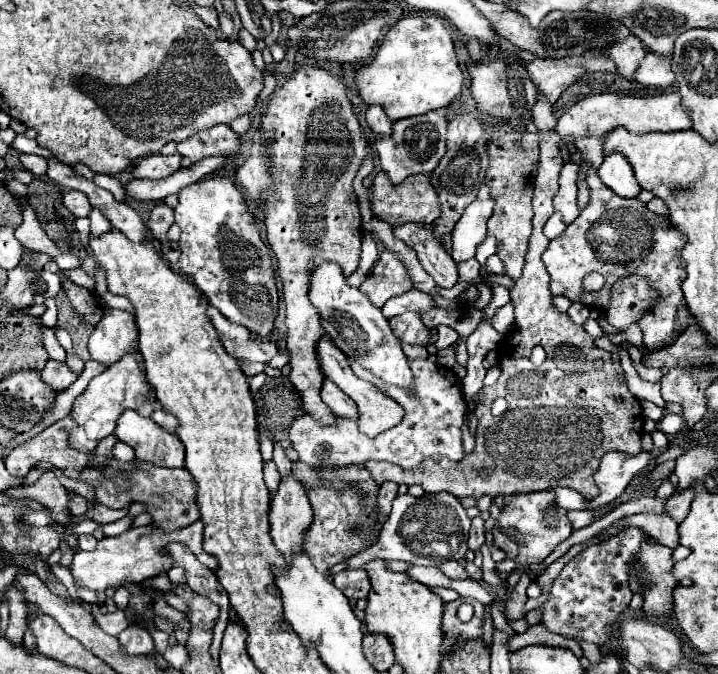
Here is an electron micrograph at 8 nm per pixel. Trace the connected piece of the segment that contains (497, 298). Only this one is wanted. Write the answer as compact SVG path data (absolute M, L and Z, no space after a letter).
M497 286L497 288L493 288L493 300L491 300L491 304L483 310L485 314L493 314L495 310L499 310L501 306L505 306L507 302L510 302L510 292L507 288L503 288L503 286Z

